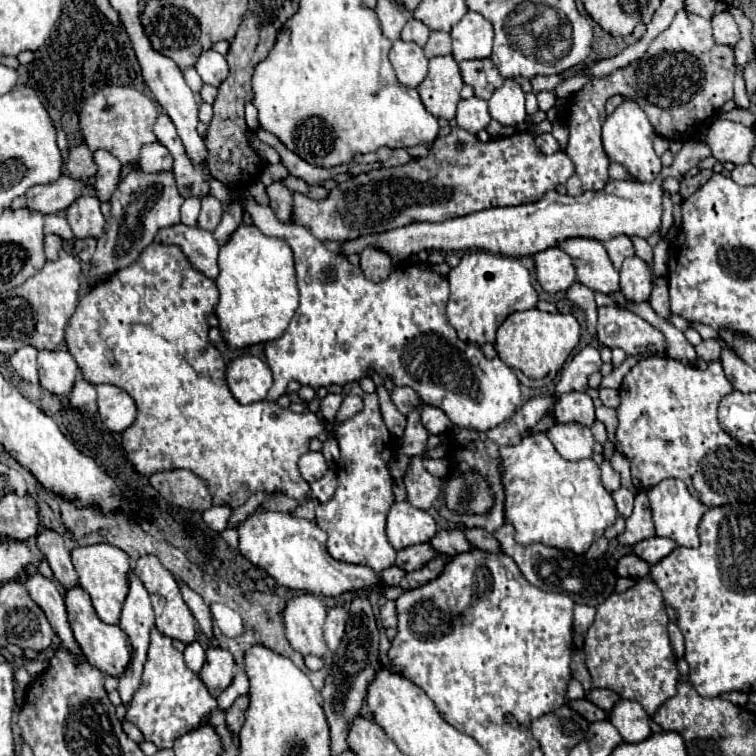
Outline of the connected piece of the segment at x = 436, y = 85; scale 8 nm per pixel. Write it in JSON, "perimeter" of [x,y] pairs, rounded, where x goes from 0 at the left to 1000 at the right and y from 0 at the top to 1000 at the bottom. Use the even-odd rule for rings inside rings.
{"perimeter":[[[582,73],[569,78],[563,104],[550,115],[561,142],[579,157],[601,157],[603,139],[608,134],[611,99],[598,73]]]}

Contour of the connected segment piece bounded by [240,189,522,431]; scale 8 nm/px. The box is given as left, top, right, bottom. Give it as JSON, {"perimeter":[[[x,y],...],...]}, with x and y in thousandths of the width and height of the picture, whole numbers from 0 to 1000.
{"perimeter":[[[328,250],[317,253],[323,263],[323,279],[333,287],[333,295],[349,311],[373,308],[384,321],[392,345],[394,382],[397,382],[397,406],[392,409],[381,435],[370,448],[354,451],[349,456],[352,478],[362,493],[362,507],[354,517],[354,530],[365,530],[370,522],[378,521],[384,504],[394,504],[397,509],[410,509],[413,515],[434,512],[439,507],[455,509],[460,504],[474,504],[484,496],[484,488],[497,488],[497,493],[511,496],[521,504],[521,509],[545,512],[561,533],[582,538],[601,562],[614,567],[643,570],[651,567],[669,554],[675,554],[688,536],[688,507],[677,488],[672,488],[659,472],[646,475],[627,456],[627,493],[624,480],[616,472],[616,456],[606,451],[603,438],[595,433],[590,422],[590,398],[593,398],[593,372],[585,364],[571,358],[561,358],[556,353],[540,351],[516,361],[513,369],[503,374],[487,374],[476,351],[466,351],[458,337],[434,332],[426,319],[421,319],[405,300],[370,295],[365,282],[357,274],[347,274],[333,263]]]}

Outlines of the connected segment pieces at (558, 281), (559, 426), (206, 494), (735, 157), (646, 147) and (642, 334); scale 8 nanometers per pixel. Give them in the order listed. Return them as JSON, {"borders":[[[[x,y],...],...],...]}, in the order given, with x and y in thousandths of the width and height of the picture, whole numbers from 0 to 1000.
{"borders":[[[[728,327],[706,340],[709,345],[709,366],[720,385],[735,388],[749,385],[757,374],[762,374],[762,353],[757,353],[757,343],[741,332],[741,327]]],[[[735,560],[722,570],[722,575],[743,607],[767,610],[783,604],[786,578],[778,565],[770,565],[765,560]]],[[[246,620],[212,623],[198,631],[198,642],[230,668],[251,676],[272,676],[280,671],[280,652],[270,634]]],[[[950,157],[939,165],[931,189],[952,216],[966,213],[971,218],[981,218],[992,213],[989,205],[997,192],[997,171],[963,157]]],[[[825,131],[823,139],[817,139],[815,147],[804,152],[796,165],[796,189],[802,205],[807,208],[807,213],[823,216],[847,242],[860,242],[876,224],[873,208],[862,197],[862,181],[865,171],[857,155],[852,152],[849,142],[839,131]]],[[[791,406],[791,451],[807,462],[820,459],[833,472],[849,472],[854,467],[873,470],[873,472],[881,470],[878,443],[868,438],[860,427],[854,427],[849,419],[844,419],[841,414],[825,411],[820,406]]]]}

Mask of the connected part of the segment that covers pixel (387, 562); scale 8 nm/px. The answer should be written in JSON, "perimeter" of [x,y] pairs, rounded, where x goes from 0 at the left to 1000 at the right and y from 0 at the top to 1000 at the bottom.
{"perimeter":[[[474,507],[455,509],[450,522],[434,520],[423,533],[423,544],[434,560],[442,560],[444,544],[450,541],[455,525],[474,522],[481,530],[479,544],[474,544],[466,554],[455,557],[444,567],[444,583],[450,589],[450,610],[447,610],[447,647],[444,655],[418,671],[418,692],[423,700],[434,705],[434,731],[455,745],[471,745],[481,750],[492,750],[492,755],[503,758],[521,747],[524,729],[511,713],[511,681],[516,668],[521,665],[519,652],[519,628],[513,620],[513,610],[519,607],[524,583],[508,562],[500,522],[481,520]]]}

